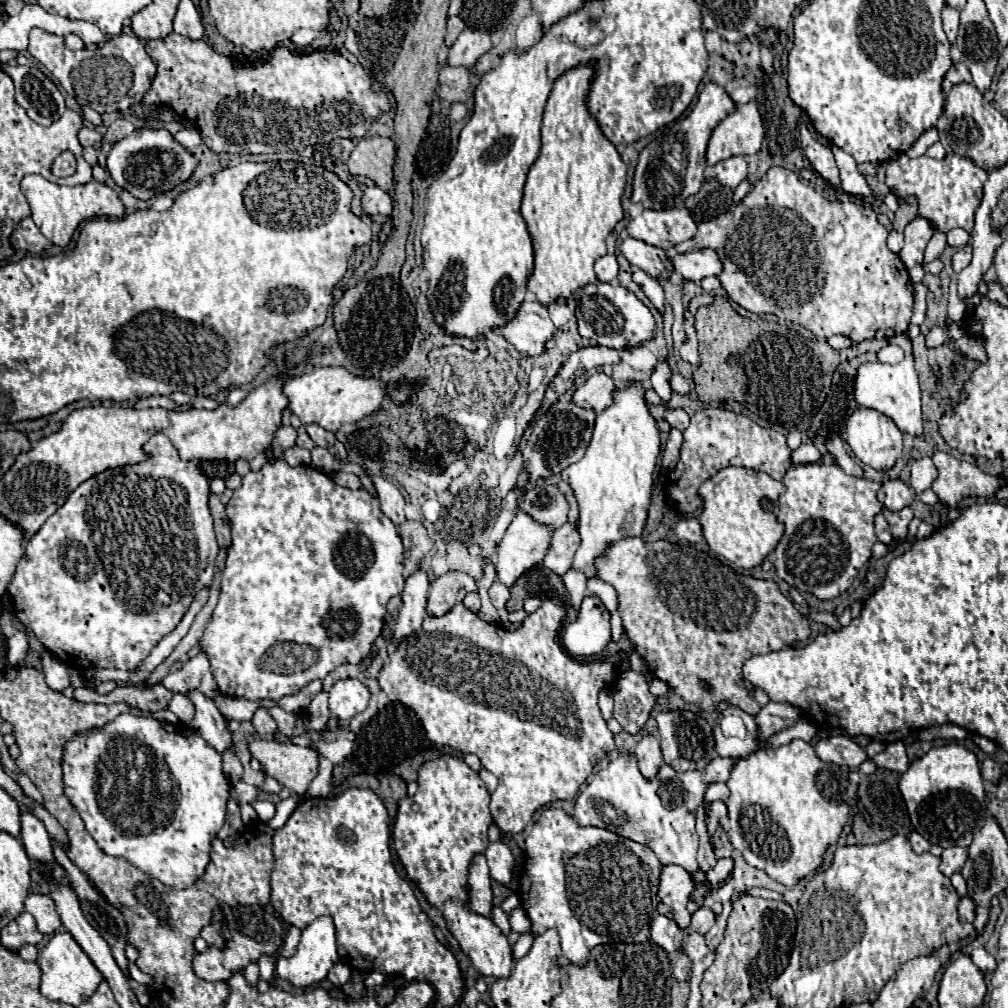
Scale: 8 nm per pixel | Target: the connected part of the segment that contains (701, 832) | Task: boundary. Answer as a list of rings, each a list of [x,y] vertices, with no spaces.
[[[700,807],[696,812],[696,833],[699,836],[697,862],[699,869],[703,872],[707,872],[710,868],[715,866],[717,859],[715,858],[714,850],[710,844],[704,811]]]

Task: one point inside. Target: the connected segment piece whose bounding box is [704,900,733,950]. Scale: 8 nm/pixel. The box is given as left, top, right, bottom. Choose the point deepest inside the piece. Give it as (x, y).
(714, 937)

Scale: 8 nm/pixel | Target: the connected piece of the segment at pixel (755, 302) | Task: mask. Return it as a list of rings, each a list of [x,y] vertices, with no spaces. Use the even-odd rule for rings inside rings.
[[[770,168],[740,204],[714,220],[702,222],[692,240],[680,242],[674,248],[678,254],[714,248],[724,264],[718,280],[744,310],[776,314],[780,320],[796,322],[822,338],[844,334],[854,342],[862,342],[874,338],[878,330],[880,338],[904,334],[912,316],[912,282],[902,260],[888,250],[886,238],[888,230],[876,220],[876,212],[870,206],[830,202],[796,178],[792,170]]]

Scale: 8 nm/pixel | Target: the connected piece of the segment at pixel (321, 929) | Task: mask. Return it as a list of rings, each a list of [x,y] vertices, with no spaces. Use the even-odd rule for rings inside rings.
[[[322,916],[316,922],[312,922],[308,928],[302,930],[300,944],[296,948],[296,954],[292,958],[278,958],[276,962],[276,976],[290,982],[296,988],[308,988],[316,982],[322,982],[330,968],[338,962],[338,952],[336,952],[336,930],[332,924],[332,918]]]

